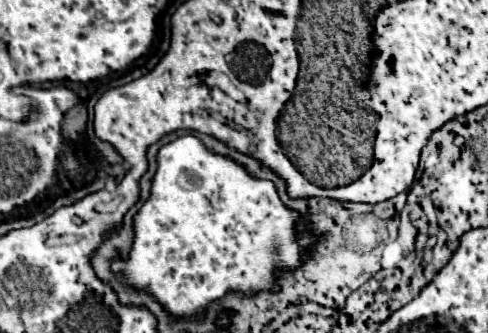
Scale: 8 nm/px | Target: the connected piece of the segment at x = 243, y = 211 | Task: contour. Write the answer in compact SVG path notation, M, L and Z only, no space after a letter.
M184 135L184 137L178 137L176 141L164 145L158 153L158 171L156 171L156 177L152 181L152 195L150 199L142 205L142 209L138 211L138 215L134 217L134 231L136 231L136 239L134 239L134 247L128 255L126 261L122 259L114 259L112 263L112 269L114 271L122 271L124 277L126 277L126 283L134 289L146 289L150 291L170 313L178 315L178 317L202 317L204 315L204 307L222 297L228 289L240 289L244 293L256 293L256 291L262 291L262 289L278 289L274 283L272 283L272 273L274 273L274 267L298 267L298 259L300 259L300 253L304 249L310 249L310 245L314 243L314 235L312 233L296 233L294 227L296 227L296 221L298 221L298 213L294 213L292 209L284 207L278 193L276 193L276 187L270 183L269 180L257 179L250 177L242 165L222 157L222 155L214 155L210 153L194 135Z

